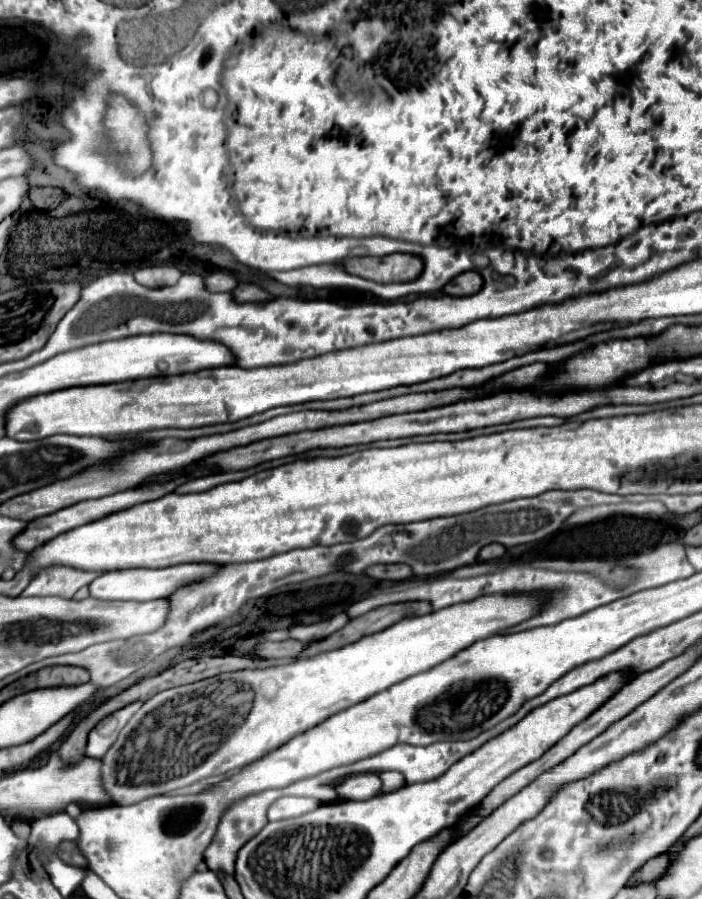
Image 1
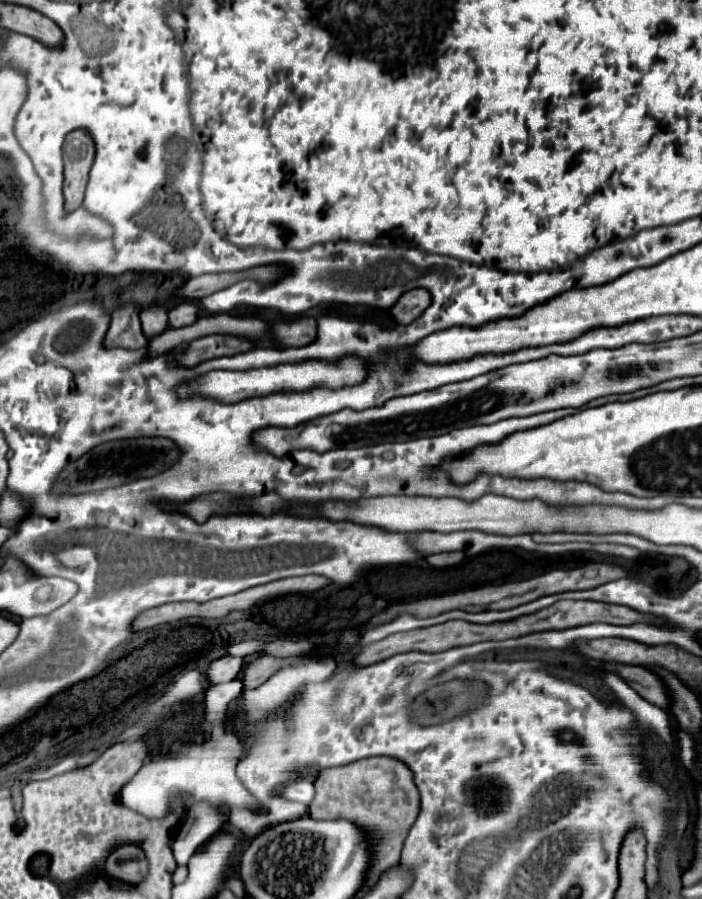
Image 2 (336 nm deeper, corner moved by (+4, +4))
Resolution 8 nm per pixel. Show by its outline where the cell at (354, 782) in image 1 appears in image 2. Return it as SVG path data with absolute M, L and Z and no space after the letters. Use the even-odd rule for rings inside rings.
M295 780L295 782L289 782L283 790L281 790L281 798L285 800L291 800L291 802L301 802L305 806L311 804L313 800L313 782L309 780Z

